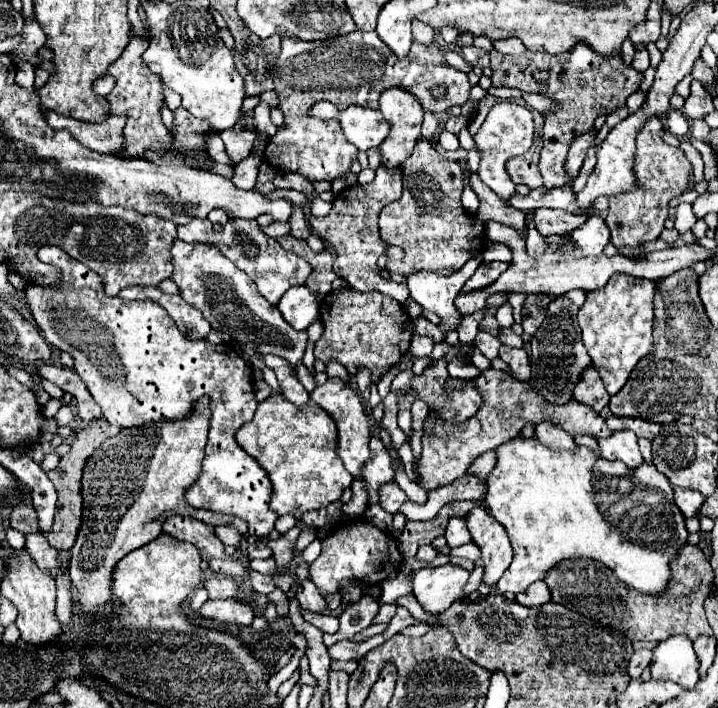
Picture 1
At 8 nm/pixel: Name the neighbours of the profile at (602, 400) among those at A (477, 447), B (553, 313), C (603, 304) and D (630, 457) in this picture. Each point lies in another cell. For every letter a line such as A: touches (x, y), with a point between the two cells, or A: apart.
A: touches (586, 405)
B: touches (577, 378)
C: touches (601, 378)
D: apart

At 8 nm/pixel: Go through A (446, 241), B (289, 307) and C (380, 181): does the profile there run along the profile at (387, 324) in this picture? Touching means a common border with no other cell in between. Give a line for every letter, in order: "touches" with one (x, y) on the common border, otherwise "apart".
A: apart
B: touches (319, 310)
C: touches (380, 293)

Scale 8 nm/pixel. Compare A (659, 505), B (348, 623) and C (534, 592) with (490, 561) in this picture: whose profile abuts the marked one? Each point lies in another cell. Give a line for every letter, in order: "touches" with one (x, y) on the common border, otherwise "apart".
A: touches (509, 544)
B: apart
C: apart

